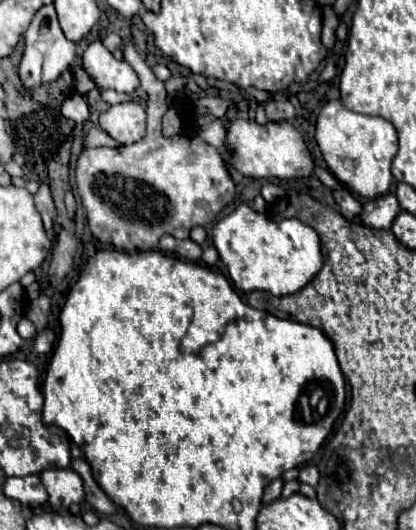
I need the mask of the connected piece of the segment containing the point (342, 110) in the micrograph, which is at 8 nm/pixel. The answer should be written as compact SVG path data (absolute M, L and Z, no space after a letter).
M330 100L318 114L316 142L330 172L360 198L376 198L388 192L392 184L390 164L398 152L398 138L394 126L380 118L348 110L340 100Z

